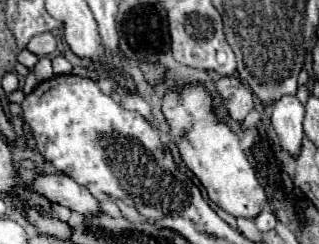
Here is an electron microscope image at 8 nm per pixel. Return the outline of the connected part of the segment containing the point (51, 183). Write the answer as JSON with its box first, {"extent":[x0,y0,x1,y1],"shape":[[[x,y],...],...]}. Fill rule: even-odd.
{"extent":[29,175,99,215],"shape":[[[37,175],[35,183],[29,185],[29,191],[43,195],[45,199],[69,207],[71,211],[77,211],[81,215],[99,213],[97,199],[67,175]]]}

